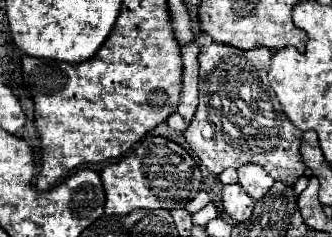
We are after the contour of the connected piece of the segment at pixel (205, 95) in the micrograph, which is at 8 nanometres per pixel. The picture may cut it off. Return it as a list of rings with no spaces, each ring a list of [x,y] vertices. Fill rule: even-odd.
[[[211,42],[199,54],[199,106],[185,140],[211,174],[243,164],[259,164],[273,180],[295,186],[305,164],[299,154],[303,132],[283,114],[267,80],[269,50],[233,50]]]

